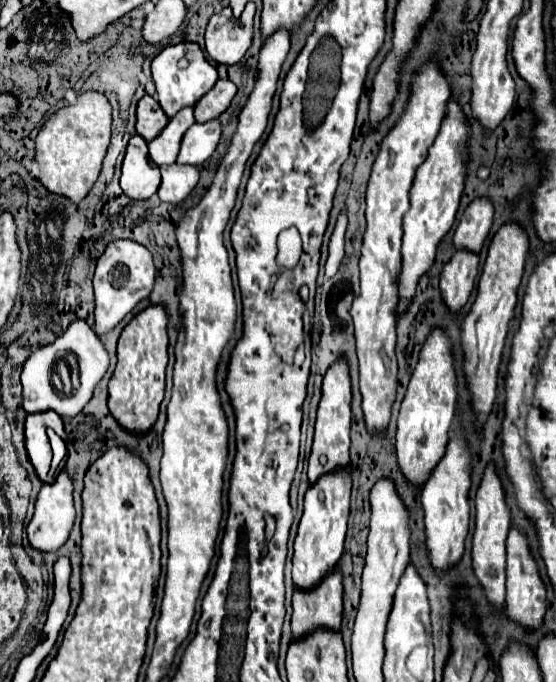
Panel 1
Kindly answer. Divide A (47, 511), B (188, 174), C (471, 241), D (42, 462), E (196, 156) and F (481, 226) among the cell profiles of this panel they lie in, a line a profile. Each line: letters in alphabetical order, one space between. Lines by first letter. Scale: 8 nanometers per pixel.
A
B
C F
D
E

